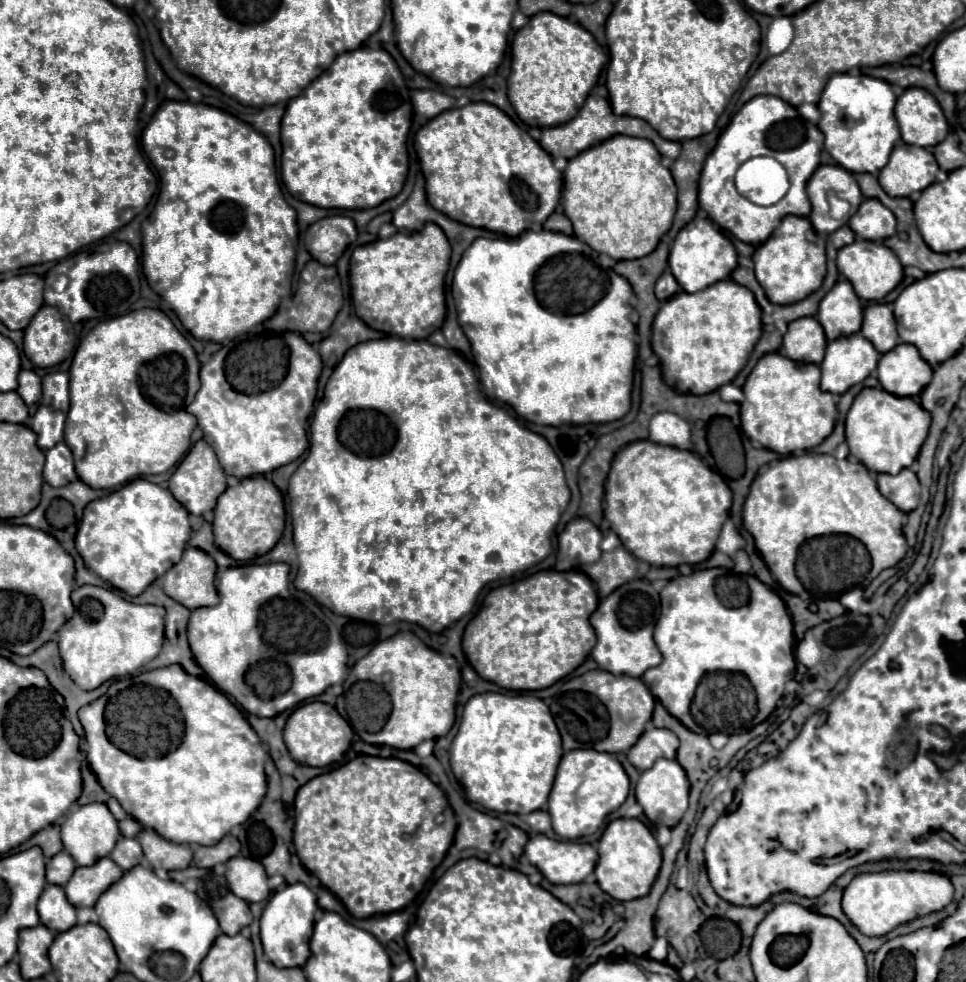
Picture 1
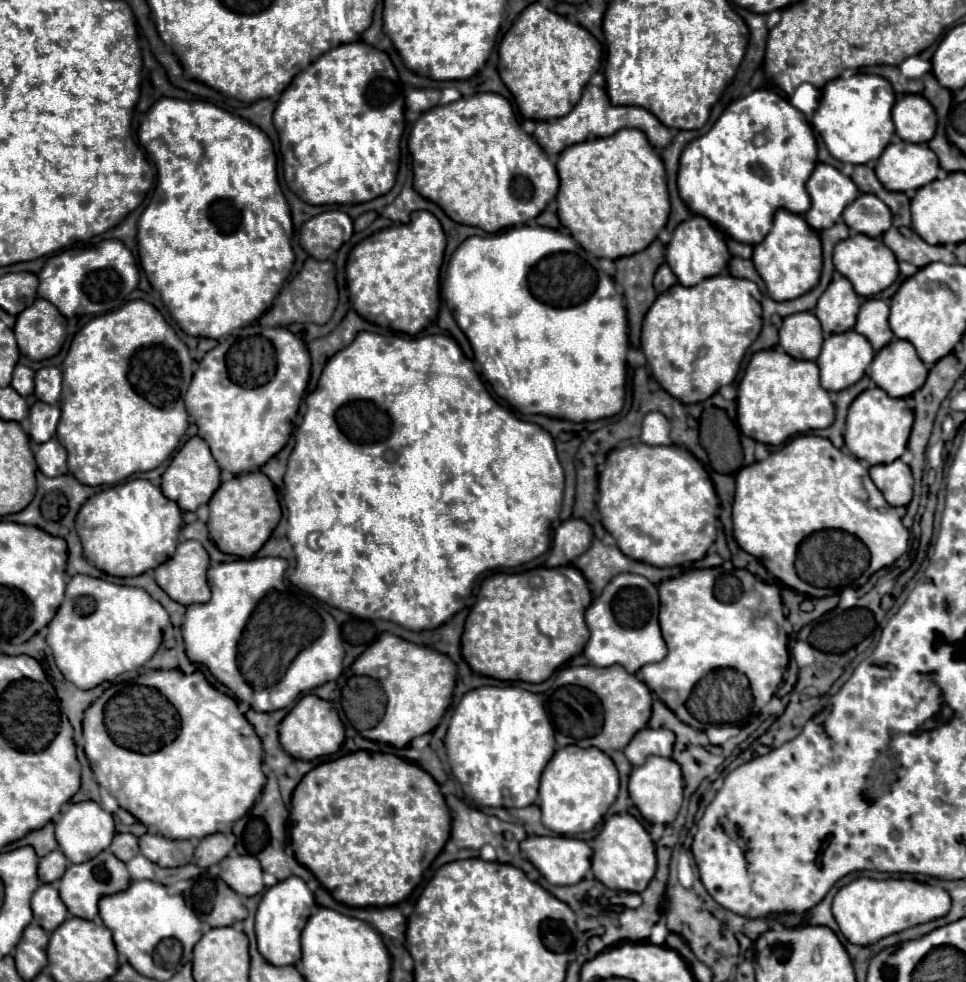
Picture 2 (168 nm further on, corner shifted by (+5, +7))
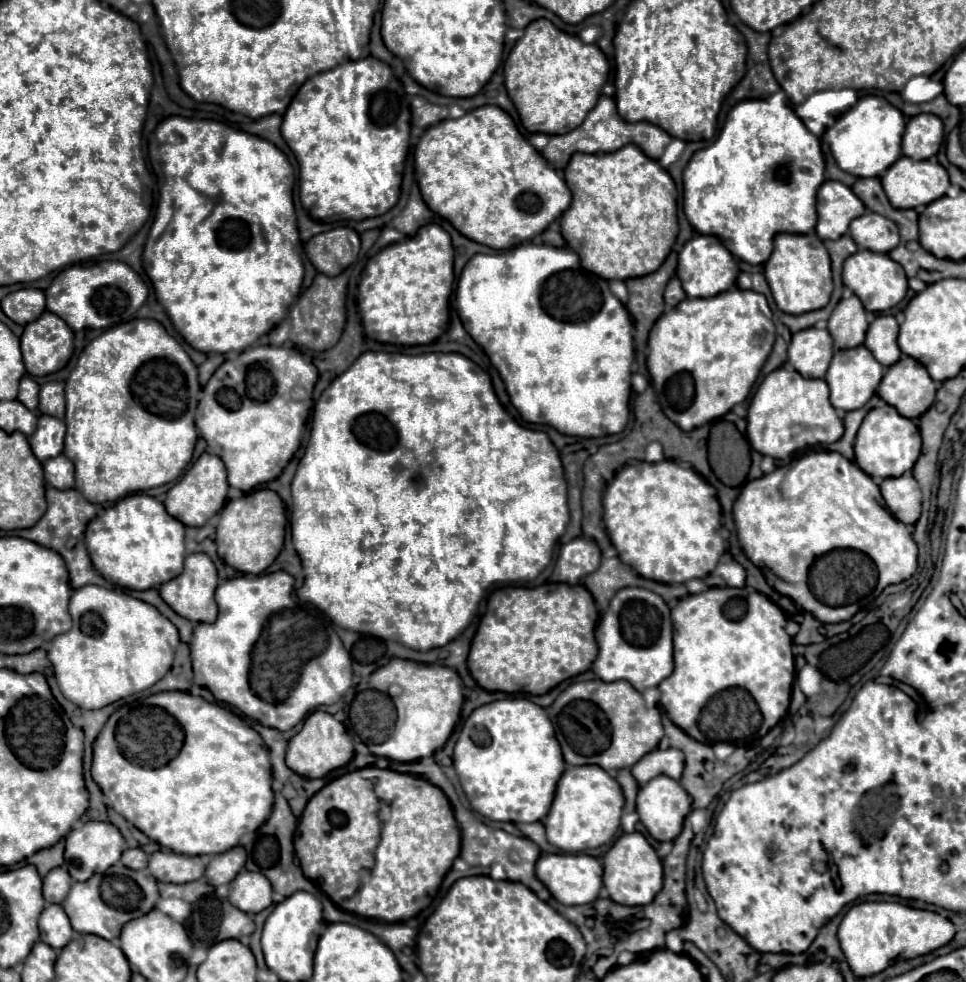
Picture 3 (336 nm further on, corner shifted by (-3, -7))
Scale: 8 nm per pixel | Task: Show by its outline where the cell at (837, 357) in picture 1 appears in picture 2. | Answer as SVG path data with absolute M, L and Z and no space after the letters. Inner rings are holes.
M853 329L839 335L829 335L817 359L821 387L827 391L841 391L857 383L865 375L873 355L875 351L867 337L861 337Z

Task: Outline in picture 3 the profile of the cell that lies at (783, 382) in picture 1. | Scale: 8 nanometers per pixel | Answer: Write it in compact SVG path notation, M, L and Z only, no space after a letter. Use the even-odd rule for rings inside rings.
M779 367L765 375L751 399L747 413L747 439L755 451L773 459L787 459L793 451L817 443L835 443L843 435L843 421L829 403L823 379L805 379L797 371Z

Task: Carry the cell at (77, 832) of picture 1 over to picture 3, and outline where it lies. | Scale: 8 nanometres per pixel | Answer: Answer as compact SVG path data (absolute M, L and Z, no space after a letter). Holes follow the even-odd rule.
M87 821L75 827L65 839L65 859L79 859L81 867L75 869L75 879L85 881L115 865L125 849L125 839L111 823Z

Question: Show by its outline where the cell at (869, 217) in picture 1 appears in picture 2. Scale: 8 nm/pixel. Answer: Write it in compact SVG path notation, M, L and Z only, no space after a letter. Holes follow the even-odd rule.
M863 193L843 211L843 221L857 233L879 237L891 227L891 211L879 197Z

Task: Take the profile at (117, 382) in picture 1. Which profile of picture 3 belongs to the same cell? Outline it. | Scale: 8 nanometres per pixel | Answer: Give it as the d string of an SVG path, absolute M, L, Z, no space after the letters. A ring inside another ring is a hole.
M133 319L103 331L83 349L65 385L67 429L63 453L75 465L75 489L91 503L107 503L175 481L193 457L197 441L193 419L199 395L195 363L159 321Z

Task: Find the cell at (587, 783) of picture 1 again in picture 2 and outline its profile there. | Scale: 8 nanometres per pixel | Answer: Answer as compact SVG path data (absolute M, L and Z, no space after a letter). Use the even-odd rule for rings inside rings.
M567 745L555 751L541 775L539 807L543 825L557 835L575 835L591 831L605 815L619 793L619 771L609 755L599 749Z

